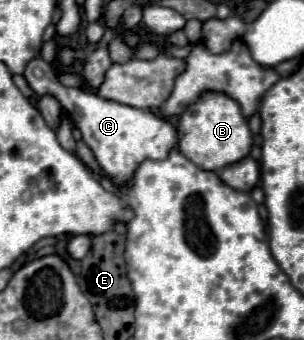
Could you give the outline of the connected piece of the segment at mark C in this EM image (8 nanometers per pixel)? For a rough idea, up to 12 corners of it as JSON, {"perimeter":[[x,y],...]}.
{"perimeter":[[42,58],[34,94],[56,96],[98,164],[122,186],[162,160],[176,128],[148,110],[66,88]]}

